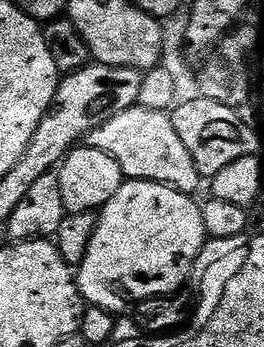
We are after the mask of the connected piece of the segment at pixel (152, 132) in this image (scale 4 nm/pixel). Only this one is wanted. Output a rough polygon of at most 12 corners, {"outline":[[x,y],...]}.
{"outline":[[139,107],[90,131],[127,180],[199,194],[168,113]]}

